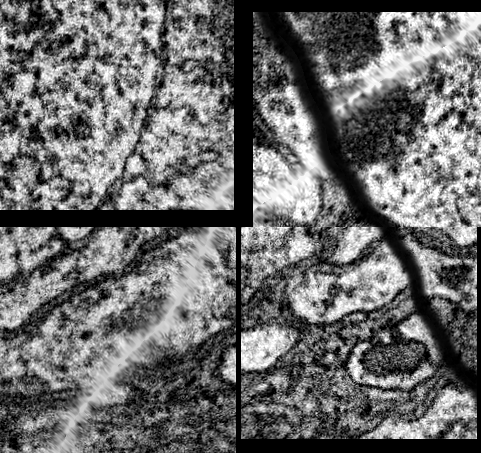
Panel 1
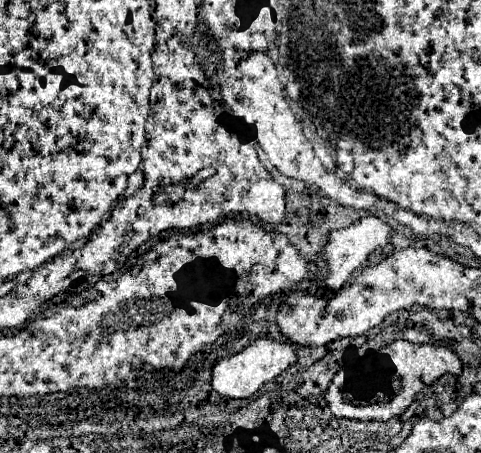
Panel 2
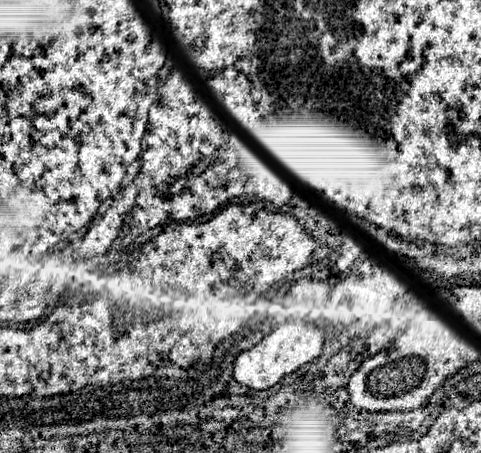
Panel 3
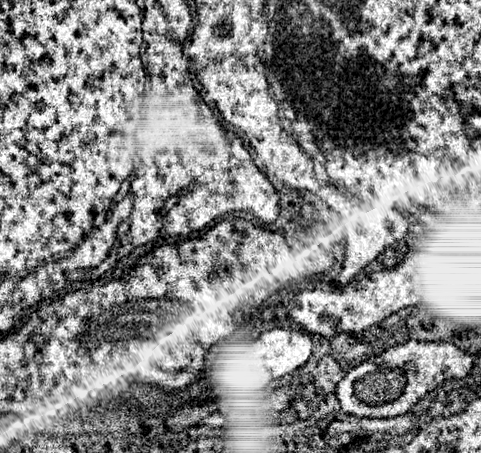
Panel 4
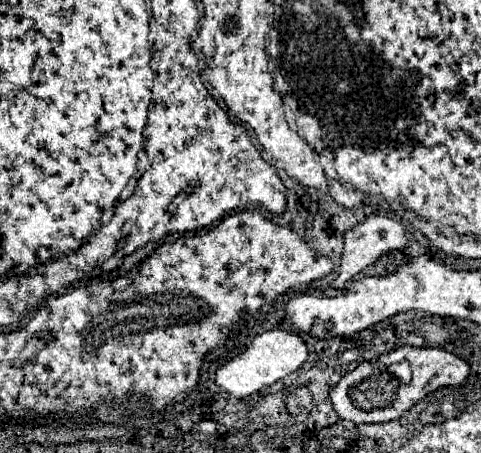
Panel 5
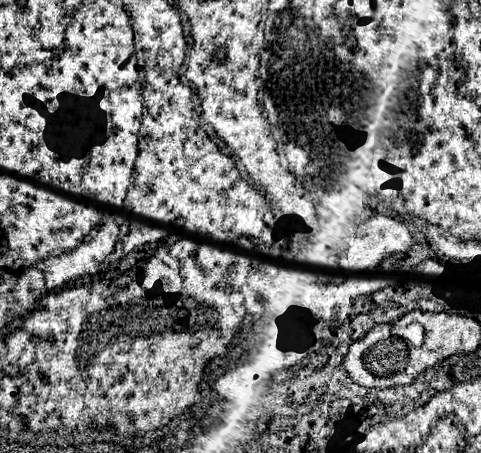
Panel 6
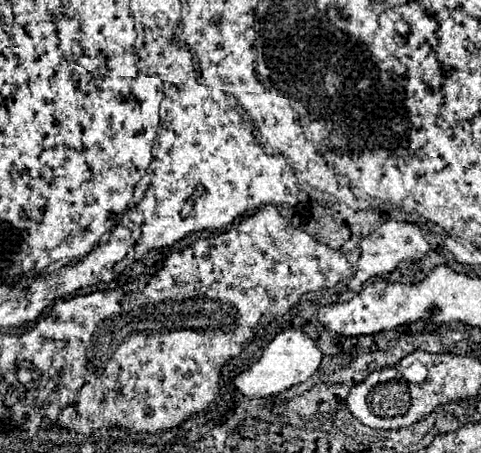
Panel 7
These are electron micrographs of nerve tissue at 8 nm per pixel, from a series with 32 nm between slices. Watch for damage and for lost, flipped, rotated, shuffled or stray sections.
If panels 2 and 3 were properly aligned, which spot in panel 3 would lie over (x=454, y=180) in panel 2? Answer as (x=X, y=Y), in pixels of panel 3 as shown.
(x=428, y=194)

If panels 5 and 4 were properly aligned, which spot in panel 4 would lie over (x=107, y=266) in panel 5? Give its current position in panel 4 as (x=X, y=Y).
(x=99, y=270)

